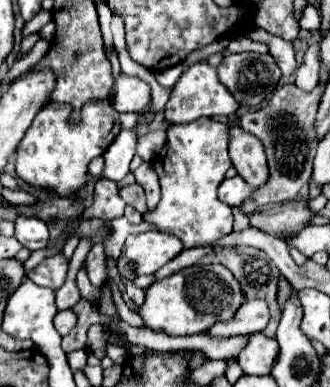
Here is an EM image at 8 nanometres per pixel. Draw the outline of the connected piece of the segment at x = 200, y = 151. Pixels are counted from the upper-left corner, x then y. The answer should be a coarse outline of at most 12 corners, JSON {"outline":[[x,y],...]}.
{"outline":[[170,125],[144,221],[184,247],[232,231],[228,125]]}

